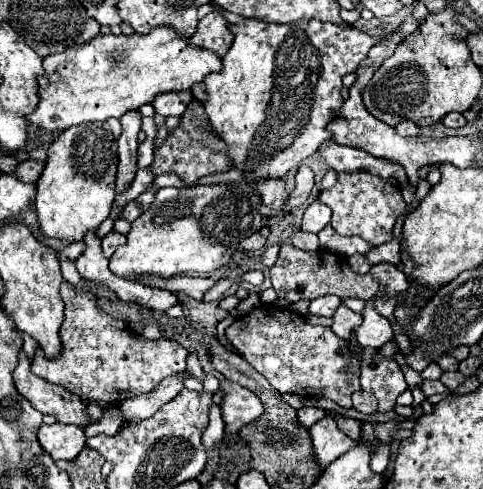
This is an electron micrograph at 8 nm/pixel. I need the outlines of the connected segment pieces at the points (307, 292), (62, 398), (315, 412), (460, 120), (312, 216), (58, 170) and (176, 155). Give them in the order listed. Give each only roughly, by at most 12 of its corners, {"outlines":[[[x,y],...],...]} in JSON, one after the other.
{"outlines":[[[281,246],[269,270],[287,302],[323,294],[369,300],[379,290],[343,256]],[[21,350],[13,370],[17,392],[41,414],[87,426],[85,404],[75,394],[31,372]],[[321,408],[297,410],[301,426],[311,428],[325,416]],[[451,112],[441,120],[447,128],[465,126],[463,114]],[[319,200],[303,214],[301,230],[317,234],[329,224],[331,208]],[[107,122],[63,130],[37,180],[47,238],[83,240],[111,212]],[[193,98],[149,172],[185,186],[227,172],[227,144]]]}

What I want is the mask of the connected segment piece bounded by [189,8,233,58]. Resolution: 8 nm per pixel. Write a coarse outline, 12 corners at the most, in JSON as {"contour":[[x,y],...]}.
{"contour":[[215,8],[189,38],[223,58],[233,42],[227,20]]}

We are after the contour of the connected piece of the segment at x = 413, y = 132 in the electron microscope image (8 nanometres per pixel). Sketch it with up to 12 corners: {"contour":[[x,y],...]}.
{"contour":[[409,120],[397,124],[401,136],[419,136],[421,128]]}

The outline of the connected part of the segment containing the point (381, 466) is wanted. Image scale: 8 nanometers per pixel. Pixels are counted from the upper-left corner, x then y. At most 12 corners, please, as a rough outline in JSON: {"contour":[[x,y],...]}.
{"contour":[[375,444],[371,470],[385,472],[389,464],[389,444]]}

